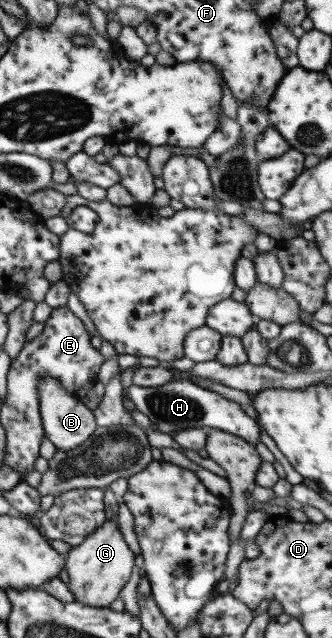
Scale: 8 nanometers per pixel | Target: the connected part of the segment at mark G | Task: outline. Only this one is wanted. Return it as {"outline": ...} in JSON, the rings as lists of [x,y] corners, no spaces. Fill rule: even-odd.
{"outline":[[[106,520],[66,554],[66,569],[70,578],[67,586],[74,595],[74,602],[88,607],[108,608],[128,583],[134,559],[135,554],[125,542],[117,522]]]}

